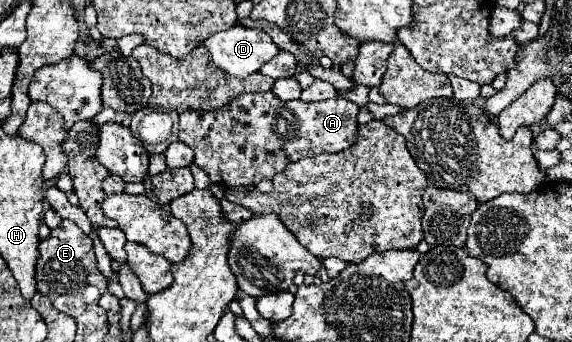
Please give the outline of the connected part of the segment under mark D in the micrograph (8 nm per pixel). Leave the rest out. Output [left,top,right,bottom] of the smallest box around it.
[203,24,279,78]

